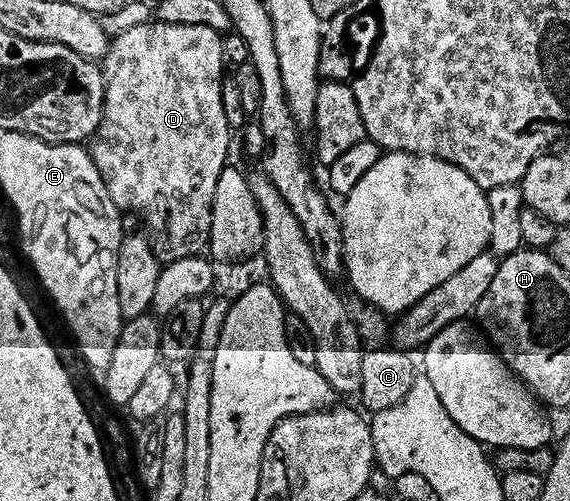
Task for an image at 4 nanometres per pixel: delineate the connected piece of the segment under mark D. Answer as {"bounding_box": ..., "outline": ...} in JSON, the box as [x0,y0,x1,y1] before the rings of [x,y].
{"bounding_box":[91,23,231,263],"outline":[[[150,23],[135,27],[132,31],[123,31],[123,35],[112,38],[109,52],[103,58],[105,75],[105,114],[97,134],[91,139],[91,152],[95,167],[99,167],[99,175],[103,175],[103,183],[111,195],[111,199],[122,211],[130,209],[145,220],[144,228],[151,234],[155,242],[155,252],[162,262],[170,263],[188,257],[195,257],[206,252],[209,236],[213,230],[213,204],[215,189],[219,187],[219,175],[230,164],[229,136],[231,130],[227,123],[227,111],[223,111],[223,82],[225,74],[225,45],[222,34],[203,26],[173,26]]]}

